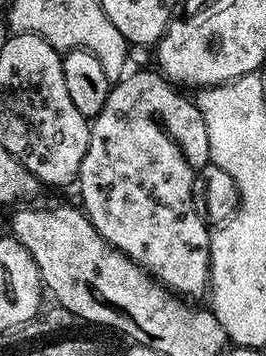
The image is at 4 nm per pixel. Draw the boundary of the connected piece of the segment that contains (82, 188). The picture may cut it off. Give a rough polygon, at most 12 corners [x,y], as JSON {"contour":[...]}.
{"contour":[[111,87],[76,181],[100,238],[164,288],[210,282],[197,103]]}

